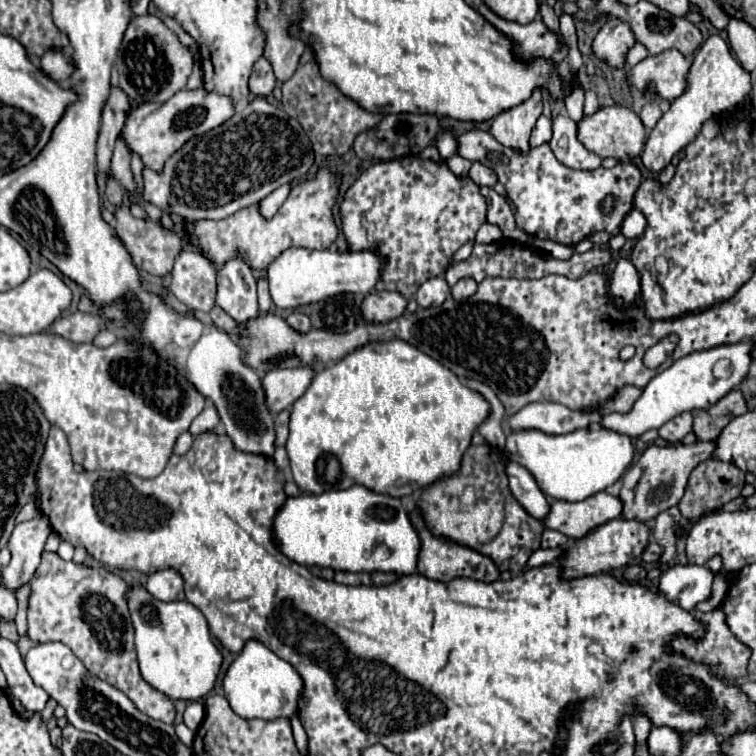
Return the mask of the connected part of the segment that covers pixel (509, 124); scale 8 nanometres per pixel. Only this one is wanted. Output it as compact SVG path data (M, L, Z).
M536 88L532 92L532 96L528 100L524 100L522 104L500 112L492 120L490 132L504 146L528 152L530 150L528 138L530 138L532 126L536 124L540 114L542 114L542 90Z

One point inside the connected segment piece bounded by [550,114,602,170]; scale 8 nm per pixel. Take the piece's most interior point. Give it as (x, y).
(564, 144)

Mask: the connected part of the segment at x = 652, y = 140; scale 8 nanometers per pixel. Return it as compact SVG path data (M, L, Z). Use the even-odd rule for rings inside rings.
M710 36L700 46L700 50L696 52L692 66L686 74L686 84L688 86L682 92L682 96L672 100L670 108L662 114L662 118L658 120L658 124L646 138L642 162L652 174L658 174L666 164L670 164L670 158L676 152L680 152L682 148L686 148L698 136L698 132L706 120L734 112L734 108L738 104L742 104L744 98L752 90L750 74L732 56L728 44L720 36Z

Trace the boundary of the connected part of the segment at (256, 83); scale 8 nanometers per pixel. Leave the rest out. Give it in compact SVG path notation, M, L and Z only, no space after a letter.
M260 58L250 78L250 92L254 96L270 96L274 86L276 86L276 76L272 72L272 66L266 58Z

